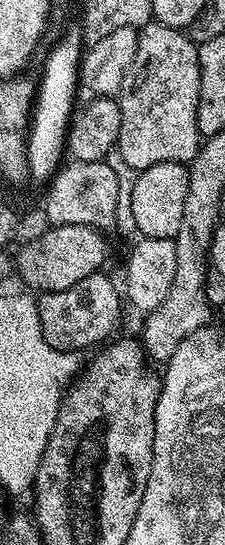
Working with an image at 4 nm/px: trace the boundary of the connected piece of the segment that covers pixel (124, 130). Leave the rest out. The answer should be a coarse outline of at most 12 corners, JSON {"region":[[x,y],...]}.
{"region":[[144,24],[117,96],[131,170],[201,147],[199,49]]}

